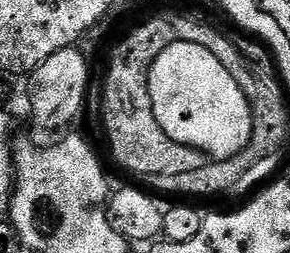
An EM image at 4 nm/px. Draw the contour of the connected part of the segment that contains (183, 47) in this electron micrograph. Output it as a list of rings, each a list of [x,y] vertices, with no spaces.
[[[177,42],[150,64],[150,96],[160,129],[180,145],[195,147],[214,161],[234,158],[254,139],[256,112],[242,92],[238,77],[224,69],[206,43]]]

